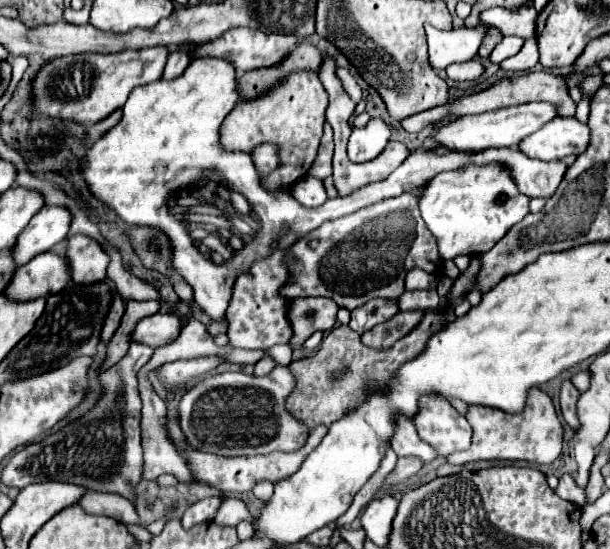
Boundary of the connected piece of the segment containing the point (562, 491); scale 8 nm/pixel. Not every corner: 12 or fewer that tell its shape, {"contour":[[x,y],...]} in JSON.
{"contour":[[562,475],[554,493],[566,501],[584,505],[586,493],[570,475]]}

